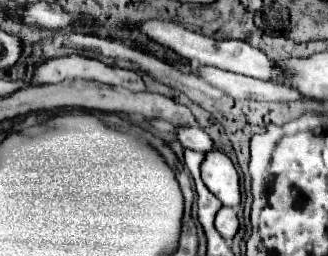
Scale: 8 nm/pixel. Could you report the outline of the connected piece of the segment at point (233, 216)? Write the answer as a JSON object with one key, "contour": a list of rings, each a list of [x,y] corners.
{"contour":[[[221,208],[217,212],[217,218],[215,218],[215,228],[217,232],[225,238],[225,240],[231,240],[237,230],[239,230],[239,218],[237,218],[237,212],[233,208]]]}

